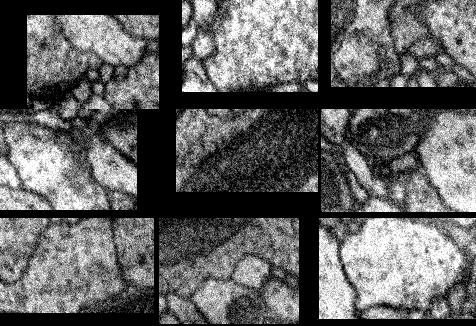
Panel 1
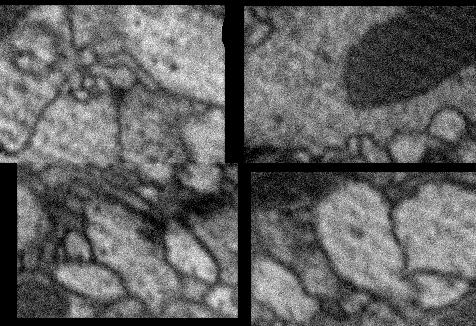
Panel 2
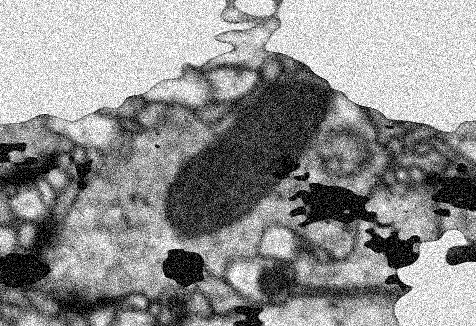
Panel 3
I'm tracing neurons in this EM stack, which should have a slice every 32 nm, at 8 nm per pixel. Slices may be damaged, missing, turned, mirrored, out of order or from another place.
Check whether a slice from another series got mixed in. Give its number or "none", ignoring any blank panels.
none

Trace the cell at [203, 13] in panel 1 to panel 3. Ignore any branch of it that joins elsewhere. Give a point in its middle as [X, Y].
[28, 232]

